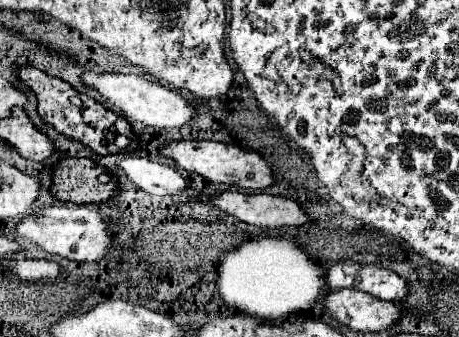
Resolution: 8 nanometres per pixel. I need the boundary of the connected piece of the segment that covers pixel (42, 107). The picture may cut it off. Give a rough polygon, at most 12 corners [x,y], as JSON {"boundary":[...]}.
{"boundary":[[35,67],[17,75],[59,133],[99,155],[131,153],[125,117]]}

